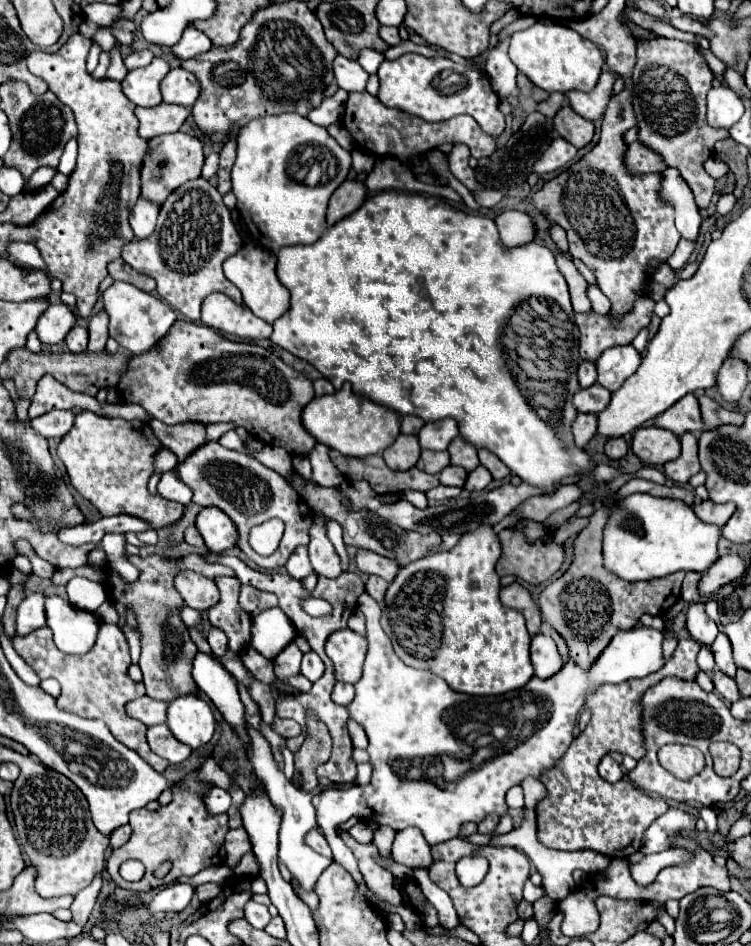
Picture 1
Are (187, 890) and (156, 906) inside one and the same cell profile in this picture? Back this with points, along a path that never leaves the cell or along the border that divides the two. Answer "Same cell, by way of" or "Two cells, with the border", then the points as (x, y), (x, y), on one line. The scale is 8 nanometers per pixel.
Same cell, by way of (171, 903)

